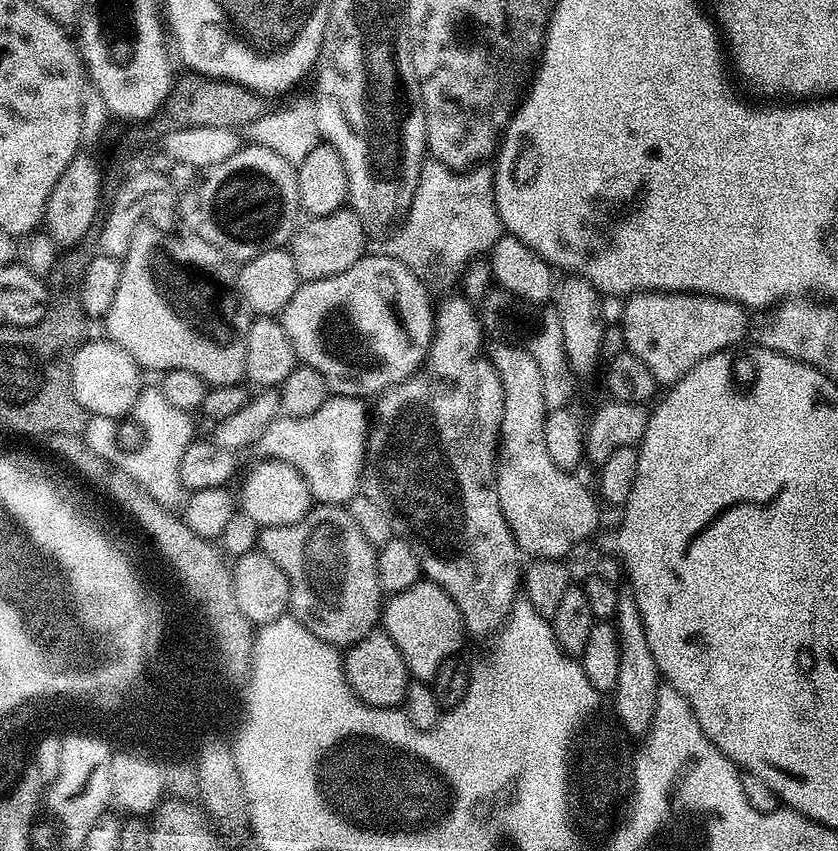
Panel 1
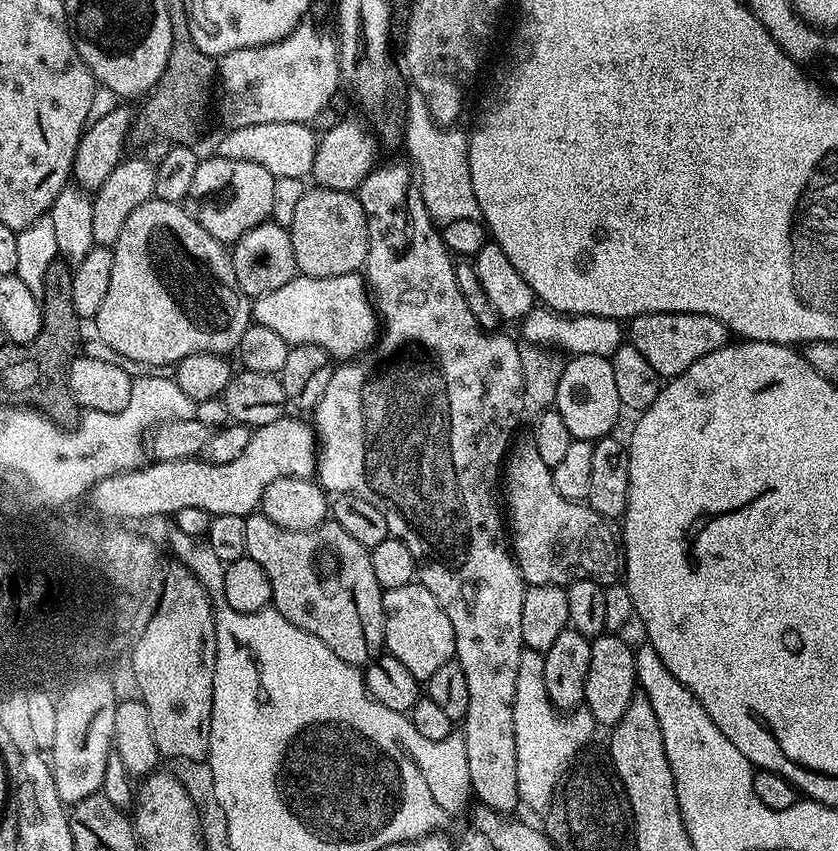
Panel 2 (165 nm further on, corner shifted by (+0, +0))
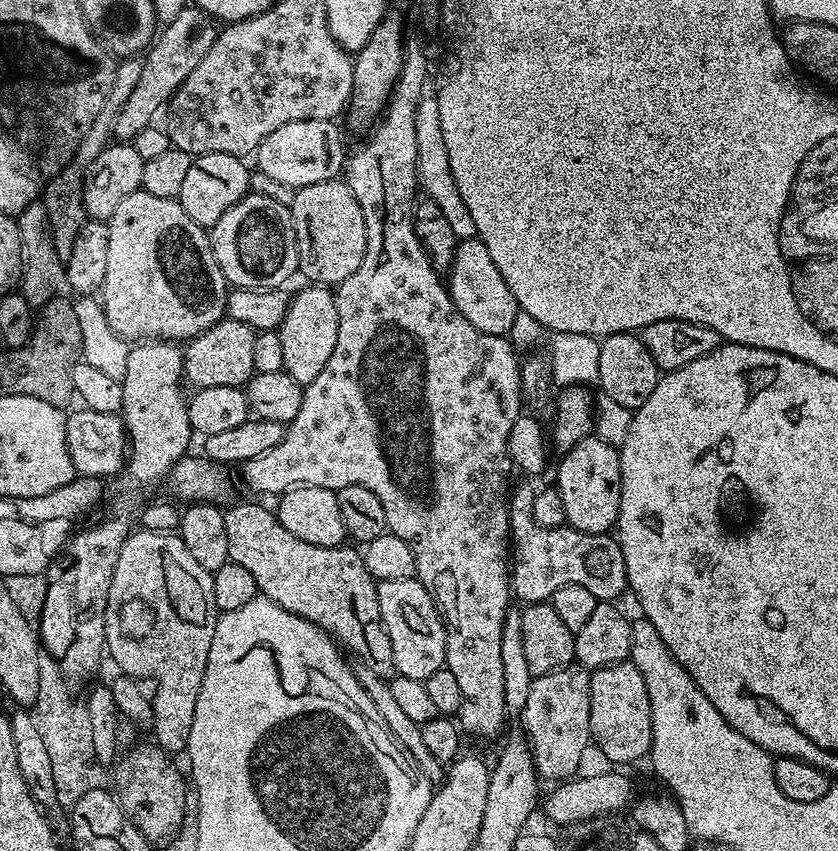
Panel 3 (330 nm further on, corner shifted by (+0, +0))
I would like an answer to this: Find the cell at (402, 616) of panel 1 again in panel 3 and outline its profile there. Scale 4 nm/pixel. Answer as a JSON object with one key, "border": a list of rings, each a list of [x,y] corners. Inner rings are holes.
{"border":[[[402,578],[376,585],[380,621],[384,623],[386,634],[390,634],[390,646],[394,650],[394,666],[397,673],[406,678],[425,680],[434,670],[445,667],[447,632],[444,619],[436,608],[432,595],[415,578]]]}

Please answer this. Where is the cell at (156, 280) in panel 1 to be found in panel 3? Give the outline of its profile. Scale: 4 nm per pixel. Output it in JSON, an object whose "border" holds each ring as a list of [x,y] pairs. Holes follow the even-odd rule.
{"border":[[[141,190],[124,199],[106,223],[110,230],[110,251],[102,303],[110,326],[122,339],[127,342],[187,342],[225,319],[230,285],[218,266],[218,258],[214,258],[212,237],[182,210],[179,199],[157,198]]]}

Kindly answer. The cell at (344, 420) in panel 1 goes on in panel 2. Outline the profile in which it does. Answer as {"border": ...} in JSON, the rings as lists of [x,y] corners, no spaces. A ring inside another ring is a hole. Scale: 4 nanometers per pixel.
{"border":[[[285,414],[281,420],[270,422],[266,426],[253,431],[246,450],[234,462],[211,464],[199,458],[190,460],[161,460],[149,463],[142,468],[135,468],[133,472],[119,472],[105,480],[97,482],[90,489],[92,508],[106,522],[130,522],[126,520],[148,520],[151,516],[171,517],[178,510],[186,510],[195,506],[197,510],[206,510],[211,517],[218,514],[238,514],[245,517],[253,515],[260,507],[260,499],[270,486],[270,482],[278,482],[278,478],[287,476],[311,477],[316,471],[316,454],[318,445],[316,433],[309,421],[291,420],[291,415]]]}

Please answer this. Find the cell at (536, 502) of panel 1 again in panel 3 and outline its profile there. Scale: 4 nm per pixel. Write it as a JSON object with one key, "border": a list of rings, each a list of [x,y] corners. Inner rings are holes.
{"border":[[[533,489],[511,493],[508,526],[510,529],[510,579],[512,594],[525,605],[551,601],[554,590],[562,586],[586,586],[597,602],[612,602],[626,592],[628,575],[620,541],[612,534],[586,534],[570,527],[547,528],[532,516]]]}

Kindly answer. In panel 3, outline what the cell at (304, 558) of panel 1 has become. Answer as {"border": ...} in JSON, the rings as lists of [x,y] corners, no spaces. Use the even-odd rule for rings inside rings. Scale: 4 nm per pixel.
{"border":[[[235,504],[224,513],[226,536],[230,541],[228,558],[231,563],[244,567],[253,576],[257,593],[263,599],[282,606],[282,610],[290,610],[290,614],[298,614],[304,620],[308,620],[321,632],[328,633],[337,645],[345,649],[348,647],[360,659],[359,663],[363,667],[374,670],[374,674],[385,678],[397,675],[390,634],[386,634],[384,623],[380,621],[376,593],[378,582],[370,574],[370,570],[366,570],[363,555],[355,547],[352,549],[348,548],[349,546],[310,546],[310,542],[294,538],[294,534],[290,534],[290,530],[282,526],[271,507],[263,508],[260,504]]]}

